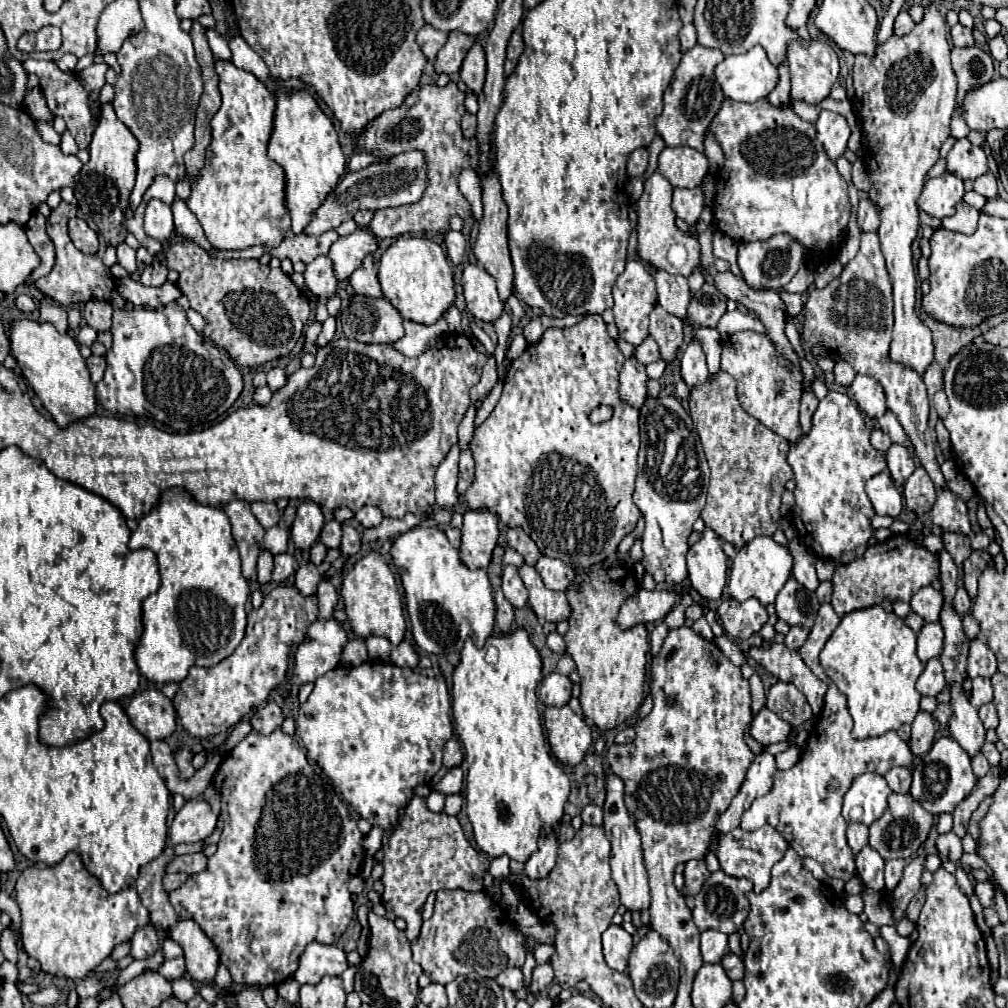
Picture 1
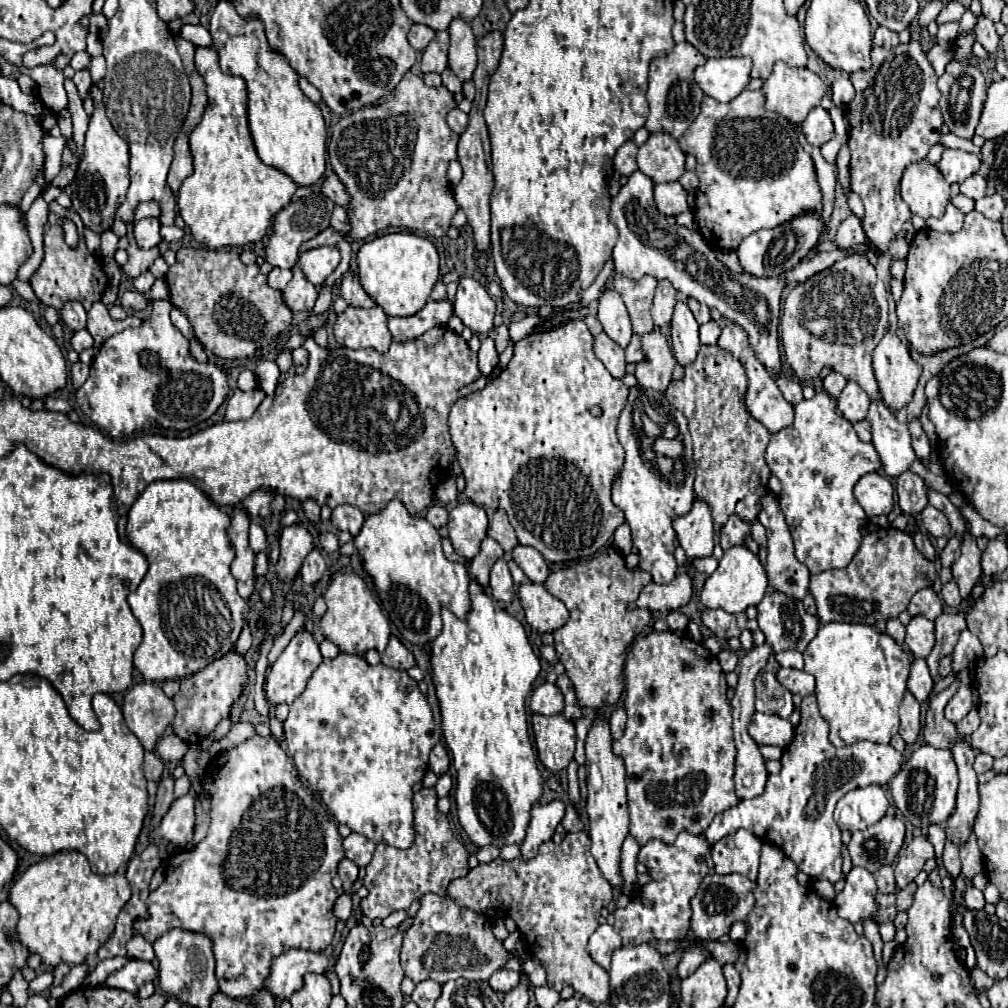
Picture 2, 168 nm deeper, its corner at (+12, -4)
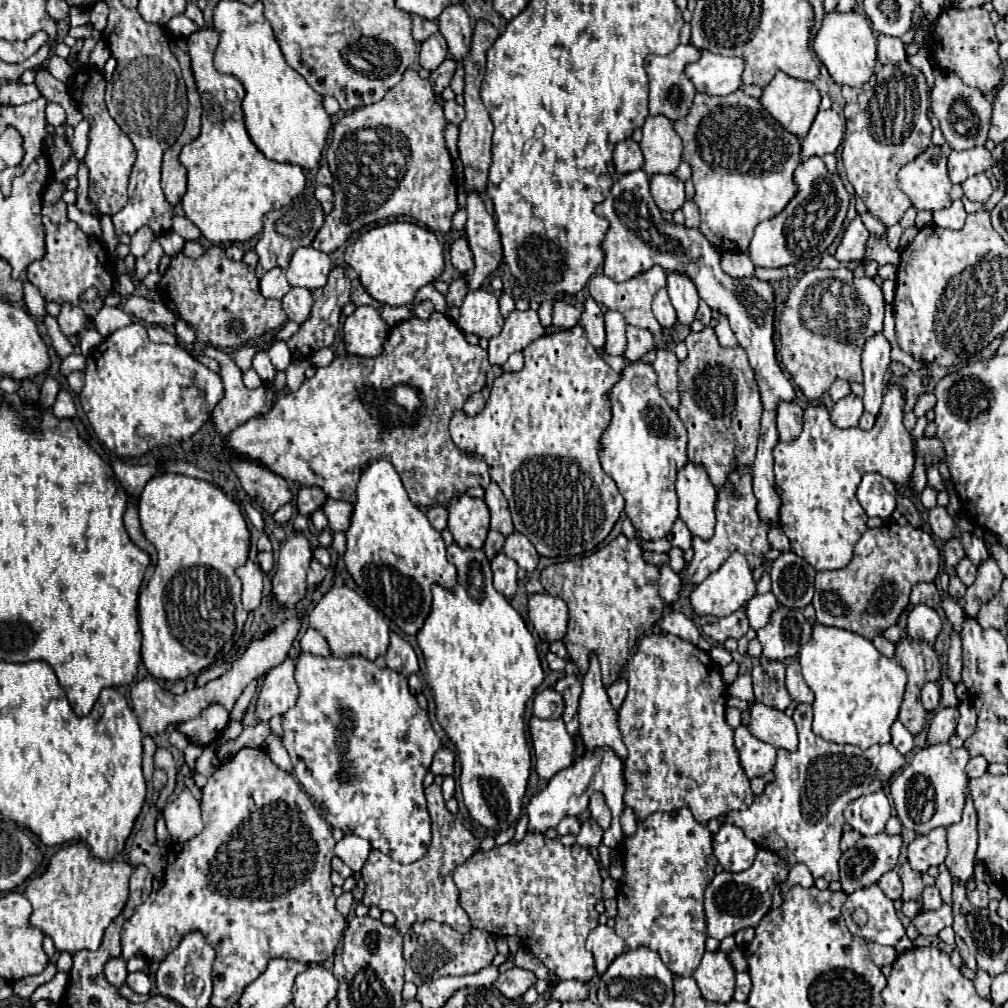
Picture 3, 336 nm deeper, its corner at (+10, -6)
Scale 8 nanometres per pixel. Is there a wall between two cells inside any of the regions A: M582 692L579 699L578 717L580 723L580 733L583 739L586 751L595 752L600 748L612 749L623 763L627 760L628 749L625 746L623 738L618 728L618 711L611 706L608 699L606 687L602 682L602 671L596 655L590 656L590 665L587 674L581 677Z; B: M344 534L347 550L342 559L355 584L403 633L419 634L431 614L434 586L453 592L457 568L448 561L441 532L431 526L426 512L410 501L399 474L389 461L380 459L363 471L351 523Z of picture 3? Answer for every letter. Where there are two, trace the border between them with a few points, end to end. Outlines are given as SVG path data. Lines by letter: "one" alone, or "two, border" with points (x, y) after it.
A: one
B: one

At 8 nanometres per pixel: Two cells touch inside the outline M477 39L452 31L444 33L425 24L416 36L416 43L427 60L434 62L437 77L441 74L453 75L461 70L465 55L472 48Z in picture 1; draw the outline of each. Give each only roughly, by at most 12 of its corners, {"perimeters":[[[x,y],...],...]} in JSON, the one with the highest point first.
{"perimeters":[[[425,24],[416,43],[427,60],[434,62],[448,34]],[[458,31],[434,59],[434,71],[458,73],[477,39]]]}

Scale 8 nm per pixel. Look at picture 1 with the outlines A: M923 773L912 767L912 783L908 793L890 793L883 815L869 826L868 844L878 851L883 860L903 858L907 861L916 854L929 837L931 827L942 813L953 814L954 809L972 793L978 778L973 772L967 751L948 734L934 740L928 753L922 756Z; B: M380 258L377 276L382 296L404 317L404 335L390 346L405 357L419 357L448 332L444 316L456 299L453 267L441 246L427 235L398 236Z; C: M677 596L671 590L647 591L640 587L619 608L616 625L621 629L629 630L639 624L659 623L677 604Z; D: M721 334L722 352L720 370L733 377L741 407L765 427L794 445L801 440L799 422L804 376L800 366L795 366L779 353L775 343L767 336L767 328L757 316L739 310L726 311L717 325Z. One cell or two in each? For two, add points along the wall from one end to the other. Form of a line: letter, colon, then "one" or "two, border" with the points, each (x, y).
A: two, border (908, 793), (925, 809), (937, 816)
B: two, border (443, 318), (438, 318), (431, 324), (421, 324), (408, 318), (404, 320)
C: one
D: two, border (766, 336), (755, 330), (739, 330), (723, 343)

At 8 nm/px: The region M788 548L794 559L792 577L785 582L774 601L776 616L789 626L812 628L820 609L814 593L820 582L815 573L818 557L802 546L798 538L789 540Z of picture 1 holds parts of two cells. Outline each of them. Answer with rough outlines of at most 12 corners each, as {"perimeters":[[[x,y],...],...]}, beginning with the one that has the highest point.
{"perimeters":[[[798,538],[789,540],[794,559],[792,577],[809,592],[820,582],[814,556]],[[795,577],[777,594],[776,616],[812,628],[820,603]]]}

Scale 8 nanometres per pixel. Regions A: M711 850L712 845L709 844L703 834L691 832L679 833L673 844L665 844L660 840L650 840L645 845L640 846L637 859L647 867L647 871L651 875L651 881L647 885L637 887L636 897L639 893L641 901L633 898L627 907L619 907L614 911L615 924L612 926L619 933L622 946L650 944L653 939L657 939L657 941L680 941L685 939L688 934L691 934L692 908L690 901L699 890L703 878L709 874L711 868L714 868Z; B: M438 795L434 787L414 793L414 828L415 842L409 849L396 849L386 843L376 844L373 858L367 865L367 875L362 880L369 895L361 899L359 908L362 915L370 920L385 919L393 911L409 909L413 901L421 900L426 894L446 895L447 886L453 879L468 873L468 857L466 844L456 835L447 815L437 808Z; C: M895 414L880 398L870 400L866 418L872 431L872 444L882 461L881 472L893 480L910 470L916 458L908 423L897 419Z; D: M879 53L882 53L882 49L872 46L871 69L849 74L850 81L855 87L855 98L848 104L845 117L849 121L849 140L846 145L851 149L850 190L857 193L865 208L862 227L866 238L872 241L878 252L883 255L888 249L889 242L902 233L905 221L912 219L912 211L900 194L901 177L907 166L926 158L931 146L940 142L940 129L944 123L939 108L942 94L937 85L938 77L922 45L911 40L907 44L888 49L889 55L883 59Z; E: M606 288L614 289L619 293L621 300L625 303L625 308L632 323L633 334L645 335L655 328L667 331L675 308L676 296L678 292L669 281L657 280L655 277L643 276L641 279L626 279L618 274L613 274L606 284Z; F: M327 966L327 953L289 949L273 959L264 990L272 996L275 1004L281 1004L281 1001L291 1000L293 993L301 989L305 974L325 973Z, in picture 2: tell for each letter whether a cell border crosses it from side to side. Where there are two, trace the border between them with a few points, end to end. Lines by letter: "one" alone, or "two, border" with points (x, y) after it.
A: one
B: one
C: one
D: one
E: two, border (658, 280), (650, 306), (651, 318), (656, 327)
F: one

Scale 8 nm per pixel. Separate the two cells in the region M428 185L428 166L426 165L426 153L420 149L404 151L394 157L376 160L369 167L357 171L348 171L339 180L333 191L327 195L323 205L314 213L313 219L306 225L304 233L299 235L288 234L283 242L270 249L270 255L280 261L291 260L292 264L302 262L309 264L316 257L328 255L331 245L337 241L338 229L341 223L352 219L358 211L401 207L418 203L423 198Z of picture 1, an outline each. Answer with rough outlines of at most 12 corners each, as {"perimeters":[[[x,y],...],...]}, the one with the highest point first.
{"perimeters":[[[426,153],[348,171],[305,227],[338,229],[358,211],[418,203]],[[336,230],[319,236],[290,233],[270,255],[309,264],[328,255]]]}

